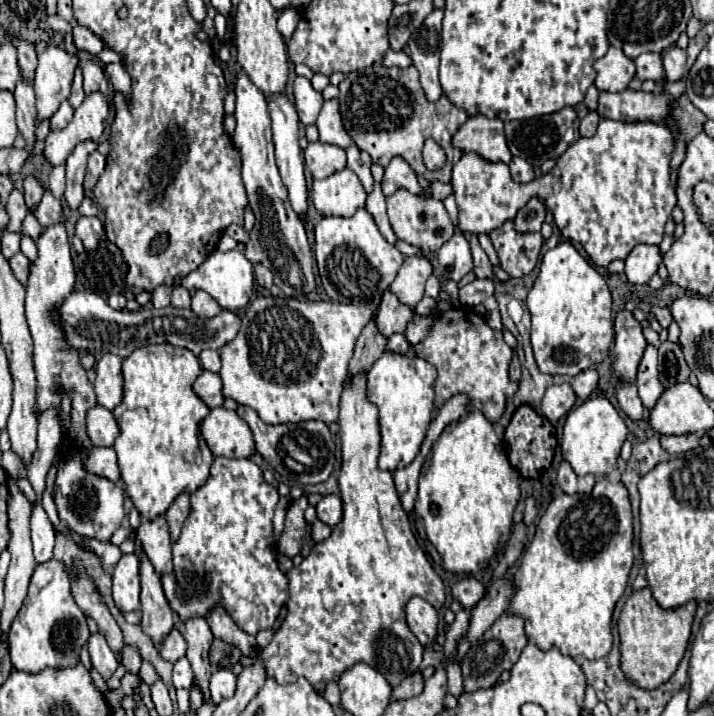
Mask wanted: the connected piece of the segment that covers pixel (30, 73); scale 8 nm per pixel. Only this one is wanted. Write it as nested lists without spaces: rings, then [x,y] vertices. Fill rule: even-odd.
[[[14,38],[12,40],[12,44],[16,46],[16,50],[18,50],[18,64],[20,64],[20,68],[22,68],[22,74],[26,74],[26,78],[30,78],[30,84],[34,84],[34,70],[36,70],[36,66],[38,66],[38,58],[36,58],[36,50],[32,48],[32,44],[30,42],[26,42],[26,40],[22,40],[22,38]]]

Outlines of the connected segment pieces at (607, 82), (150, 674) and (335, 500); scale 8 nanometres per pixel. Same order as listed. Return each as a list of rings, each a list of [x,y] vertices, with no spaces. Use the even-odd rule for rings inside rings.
[[[610,46],[606,56],[598,58],[594,62],[596,76],[596,88],[608,90],[608,92],[622,92],[628,88],[628,82],[634,76],[634,62],[618,48]]]
[[[142,662],[142,668],[140,668],[140,678],[142,678],[142,682],[146,682],[148,686],[152,686],[154,682],[158,682],[160,680],[160,676],[158,676],[158,672],[154,670],[154,666],[150,664],[150,662]]]
[[[324,496],[316,504],[318,520],[322,520],[328,526],[336,526],[342,520],[342,498],[340,496]]]

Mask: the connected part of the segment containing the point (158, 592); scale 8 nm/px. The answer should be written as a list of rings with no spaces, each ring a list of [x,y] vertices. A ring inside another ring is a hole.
[[[140,544],[136,554],[140,556],[140,576],[142,576],[142,594],[140,594],[142,630],[158,648],[162,644],[162,638],[166,638],[166,634],[170,634],[170,630],[174,628],[174,614],[164,598],[160,576],[154,572],[150,560],[140,550]]]

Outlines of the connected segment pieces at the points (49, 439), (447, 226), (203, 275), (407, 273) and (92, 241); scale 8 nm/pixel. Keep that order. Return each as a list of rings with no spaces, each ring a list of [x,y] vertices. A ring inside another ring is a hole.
[[[46,410],[38,422],[38,448],[28,466],[28,480],[36,492],[36,502],[46,490],[46,474],[58,456],[58,442],[62,440],[56,410]]]
[[[398,190],[392,196],[386,198],[388,202],[388,216],[392,230],[396,236],[412,246],[420,246],[424,250],[430,250],[430,256],[436,256],[438,248],[448,242],[454,234],[454,224],[442,204],[442,200],[436,198],[424,198],[422,194],[410,194],[408,190]]]
[[[238,242],[236,248],[228,250],[228,252],[220,252],[214,250],[214,254],[210,254],[210,258],[206,258],[206,262],[202,262],[202,266],[198,266],[198,270],[190,272],[184,278],[184,286],[186,288],[200,288],[204,292],[210,292],[212,298],[228,310],[240,310],[250,302],[252,290],[254,290],[254,274],[252,274],[252,262],[244,256],[244,244]]]
[[[406,256],[390,290],[408,306],[416,306],[424,296],[424,284],[432,274],[432,262],[426,256]]]
[[[82,216],[76,224],[76,236],[82,240],[86,250],[94,250],[98,242],[104,238],[104,226],[98,218]]]

